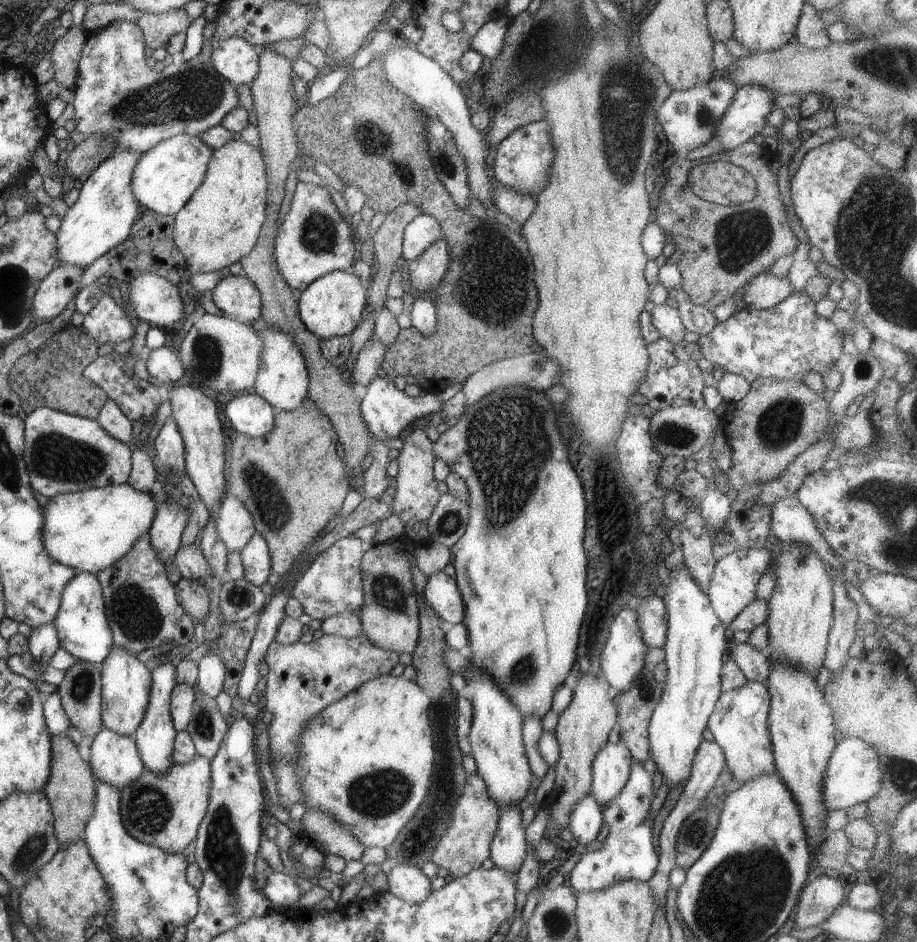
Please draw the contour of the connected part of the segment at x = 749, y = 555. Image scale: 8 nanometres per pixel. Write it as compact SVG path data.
M768 546L761 548L740 548L722 556L714 564L706 595L715 616L727 626L742 608L745 608L755 596L757 581L767 567L772 566L774 552Z

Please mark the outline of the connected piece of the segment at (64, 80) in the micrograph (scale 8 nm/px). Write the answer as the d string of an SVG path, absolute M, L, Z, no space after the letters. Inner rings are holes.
M82 24L70 26L53 45L50 57L54 79L61 88L71 89L74 86L77 74L76 64L86 37L82 31Z

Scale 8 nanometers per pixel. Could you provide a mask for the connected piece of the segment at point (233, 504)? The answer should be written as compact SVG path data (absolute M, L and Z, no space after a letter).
M225 494L213 519L219 540L229 551L239 551L256 531L245 505L235 496Z

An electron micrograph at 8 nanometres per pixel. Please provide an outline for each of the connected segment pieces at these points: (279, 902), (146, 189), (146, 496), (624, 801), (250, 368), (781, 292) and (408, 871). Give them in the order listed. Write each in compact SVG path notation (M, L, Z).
M273 872L267 876L261 892L272 902L273 907L295 905L296 900L302 895L295 884L295 879L284 873Z
M180 134L159 141L137 159L130 173L134 198L159 215L174 215L204 179L212 150L198 135Z
M126 482L61 493L41 501L44 514L41 540L47 554L58 563L70 566L77 572L87 571L93 574L119 560L139 537L147 534L156 509L156 504L149 492L139 492Z
M633 761L630 766L628 779L621 792L607 804L601 805L603 823L607 823L607 826L609 826L604 844L597 851L587 851L581 855L570 873L567 874L569 876L568 885L575 894L585 891L600 891L601 889L606 889L609 885L615 884L617 881L634 880L647 882L653 876L658 863L658 855L655 854L653 842L651 842L651 828L653 826L652 821L649 820L649 804L655 796L656 787L657 780L651 780L651 776L643 769L642 764Z
M203 313L193 320L176 351L187 373L188 383L220 400L253 386L261 353L262 338L249 323L209 313Z
M767 270L755 275L744 287L742 297L749 309L767 310L793 292L787 281L787 275L775 278L766 272Z
M396 863L386 875L389 892L409 904L421 904L432 891L429 879L415 867Z

